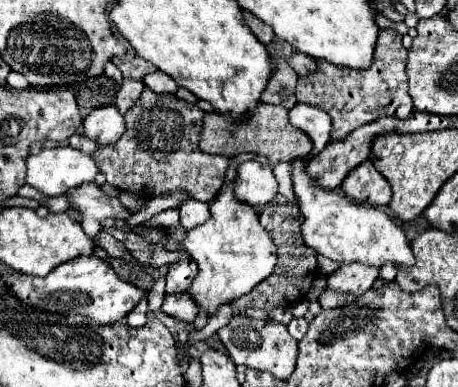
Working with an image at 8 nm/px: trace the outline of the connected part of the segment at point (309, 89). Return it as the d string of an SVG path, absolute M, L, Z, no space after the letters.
M381 29L369 69L349 69L319 59L315 73L299 77L295 91L297 103L313 105L329 113L333 121L331 141L343 141L353 129L377 121L379 117L405 119L413 111L411 97L407 93L405 61L407 49L401 43L401 33L395 29Z

